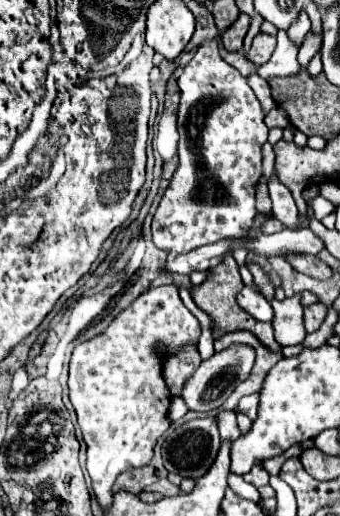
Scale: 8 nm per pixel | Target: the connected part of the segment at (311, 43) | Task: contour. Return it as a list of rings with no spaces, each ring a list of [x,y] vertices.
[[[308,33],[304,37],[304,41],[300,45],[300,51],[298,51],[298,61],[300,61],[302,67],[308,67],[308,61],[320,49],[320,43],[322,43],[322,39],[318,35],[314,35],[314,33]]]

